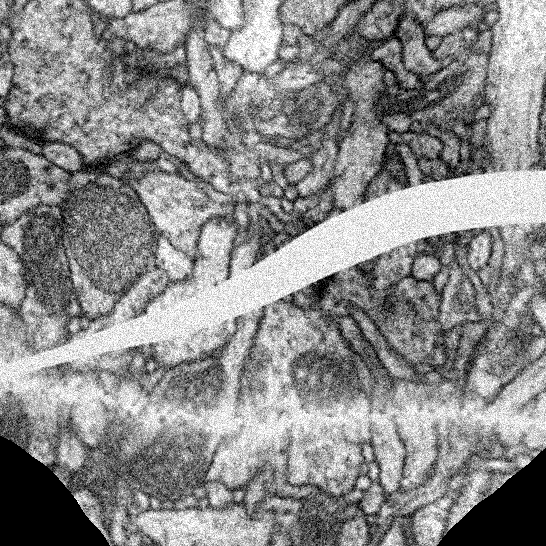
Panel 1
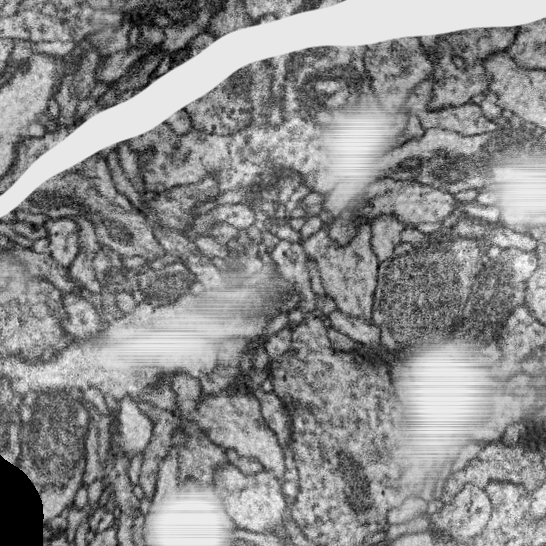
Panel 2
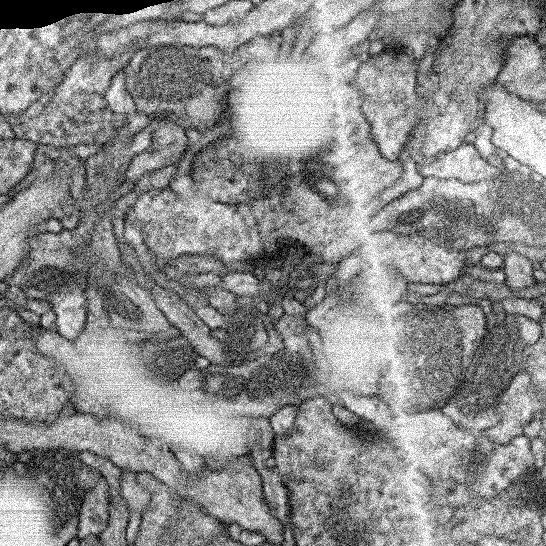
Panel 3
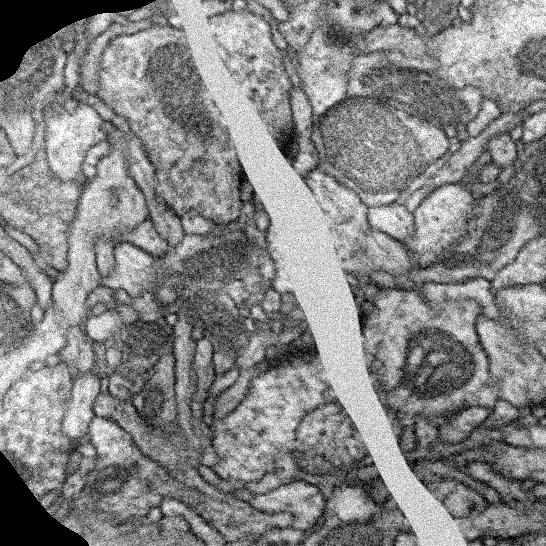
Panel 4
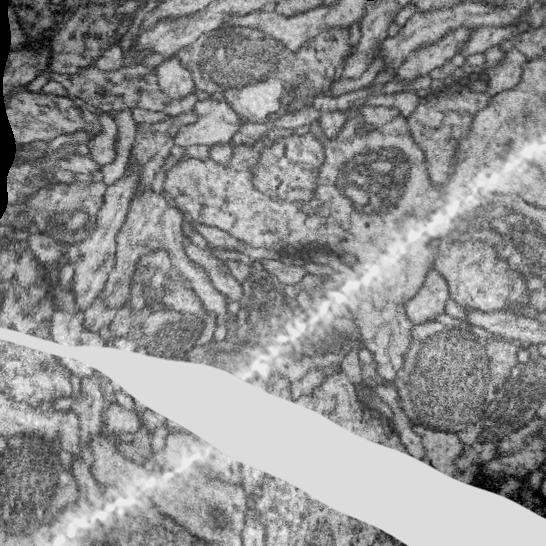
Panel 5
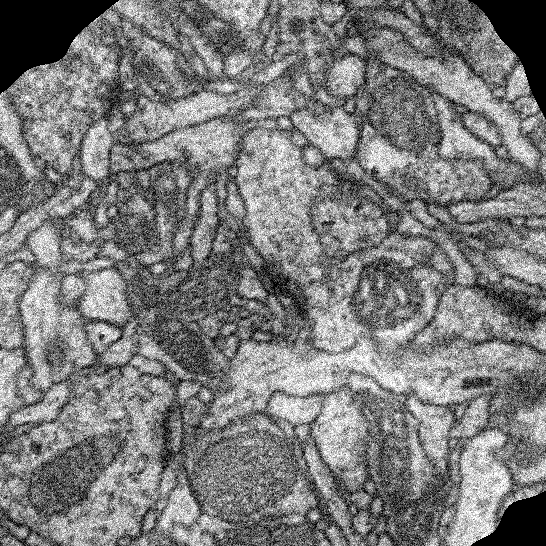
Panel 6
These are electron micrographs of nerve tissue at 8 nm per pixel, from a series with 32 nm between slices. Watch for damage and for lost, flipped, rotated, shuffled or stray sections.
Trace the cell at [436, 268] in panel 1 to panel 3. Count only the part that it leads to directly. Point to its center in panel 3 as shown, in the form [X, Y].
[184, 185]

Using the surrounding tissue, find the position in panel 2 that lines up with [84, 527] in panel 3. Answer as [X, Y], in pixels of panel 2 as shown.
[91, 474]

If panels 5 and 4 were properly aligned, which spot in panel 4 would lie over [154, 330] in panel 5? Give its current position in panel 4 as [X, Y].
[135, 359]

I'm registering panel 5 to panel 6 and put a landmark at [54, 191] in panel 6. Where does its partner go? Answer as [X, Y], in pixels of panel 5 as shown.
[77, 417]

